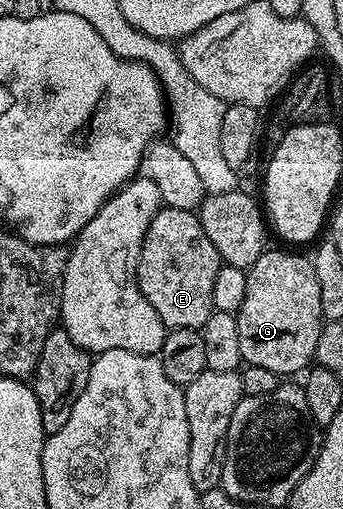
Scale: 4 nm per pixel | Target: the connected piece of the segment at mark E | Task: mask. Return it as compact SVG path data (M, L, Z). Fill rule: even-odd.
M164 205L156 213L156 217L152 217L152 225L148 225L142 242L138 262L138 288L140 293L144 293L144 297L148 297L148 305L152 305L156 313L160 313L160 321L166 324L167 328L200 329L215 310L212 289L216 289L216 273L223 265L221 257L216 253L216 245L208 241L208 233L204 233L197 214L194 211Z

